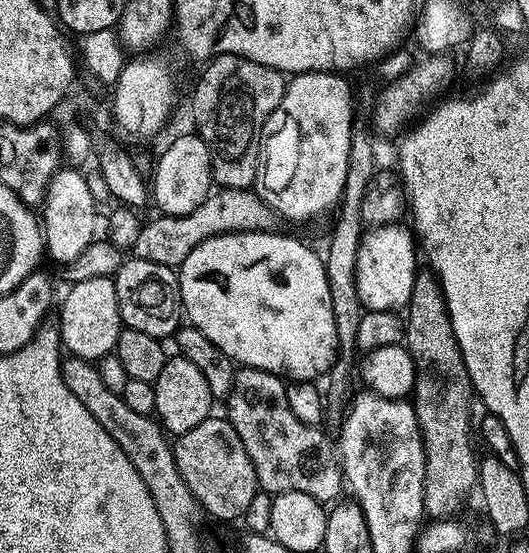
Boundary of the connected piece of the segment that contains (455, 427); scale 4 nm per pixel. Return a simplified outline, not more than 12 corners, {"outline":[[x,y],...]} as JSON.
{"outline":[[418,272],[403,313],[425,512],[479,485],[475,394],[438,282]]}

